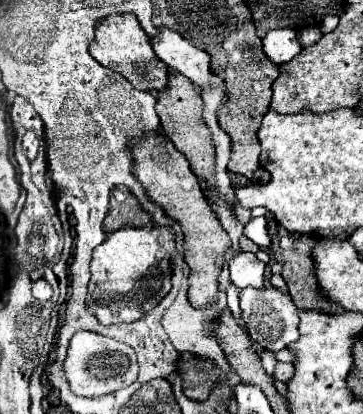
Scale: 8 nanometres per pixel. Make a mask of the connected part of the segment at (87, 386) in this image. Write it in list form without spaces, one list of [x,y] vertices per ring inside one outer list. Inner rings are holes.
[[[76,332],[68,344],[62,372],[64,372],[64,378],[66,378],[72,394],[94,398],[94,396],[112,394],[116,390],[136,382],[138,362],[136,362],[134,350],[114,338],[100,336],[94,332]]]

